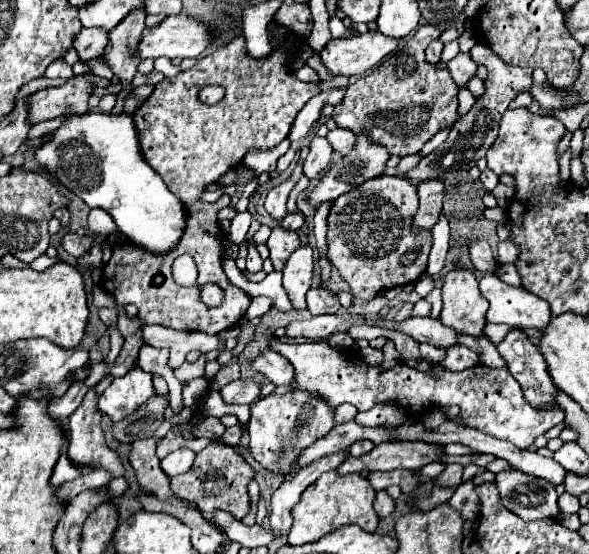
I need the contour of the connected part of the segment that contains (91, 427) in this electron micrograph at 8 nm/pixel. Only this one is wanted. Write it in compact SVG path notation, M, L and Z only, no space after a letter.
M90 388L90 392L84 396L82 404L78 406L78 410L74 410L72 416L68 418L68 428L70 428L68 458L70 458L76 466L92 468L92 470L100 470L100 468L102 468L102 470L108 470L112 478L116 478L116 476L122 476L122 474L124 474L124 468L122 468L122 462L120 462L120 458L116 456L116 452L106 446L104 432L102 432L102 426L100 426L102 412L98 410L96 402L98 402L96 388Z

